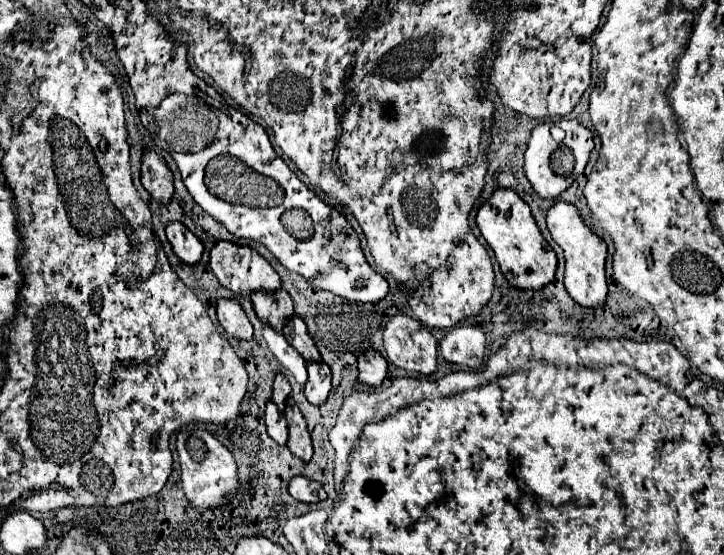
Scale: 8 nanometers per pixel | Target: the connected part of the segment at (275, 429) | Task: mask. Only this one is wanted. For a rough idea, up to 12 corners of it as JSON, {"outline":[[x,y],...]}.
{"outline":[[266,403],[268,435],[276,443],[286,445],[286,417]]}

